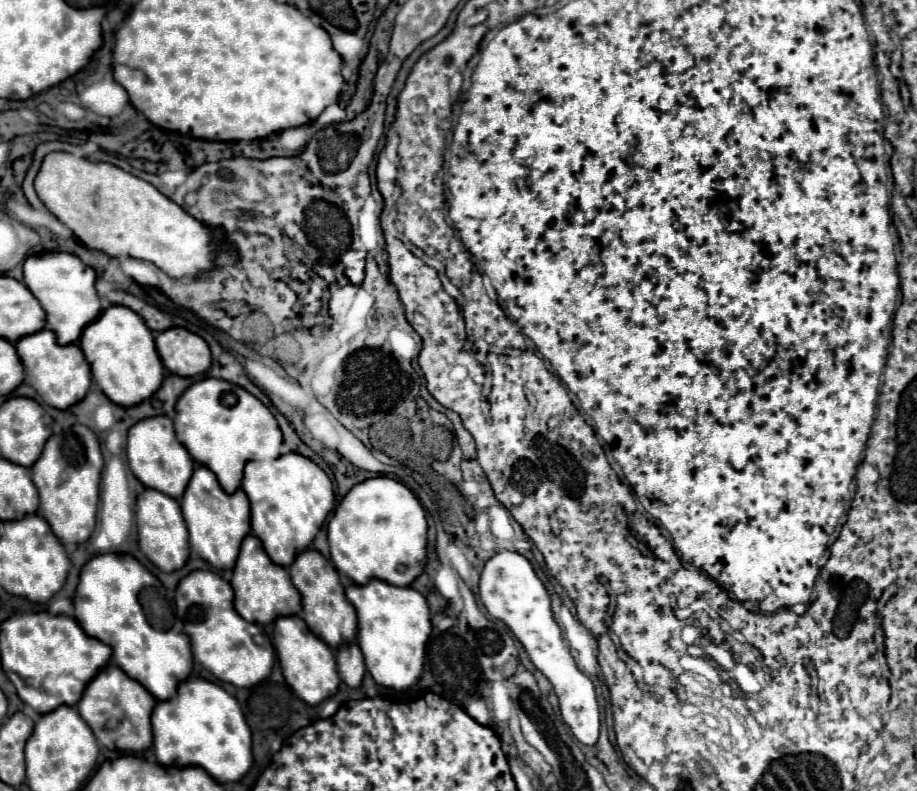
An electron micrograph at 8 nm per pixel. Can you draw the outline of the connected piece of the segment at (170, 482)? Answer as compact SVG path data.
M158 415L158 417L148 417L138 421L130 431L128 431L128 447L126 447L126 457L132 473L150 489L158 489L174 499L180 499L190 477L194 471L194 461L186 453L186 447L174 437L174 427L170 417Z

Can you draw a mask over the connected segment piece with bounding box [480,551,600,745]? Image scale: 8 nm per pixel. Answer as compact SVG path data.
M512 551L496 553L484 565L484 571L480 577L480 601L484 603L486 611L492 617L508 625L508 629L522 643L534 667L554 685L554 691L560 701L562 719L572 729L576 739L584 745L594 745L600 733L600 707L596 699L596 689L592 681L576 667L570 647L562 639L560 627L552 617L550 595L544 583L536 577L530 561Z

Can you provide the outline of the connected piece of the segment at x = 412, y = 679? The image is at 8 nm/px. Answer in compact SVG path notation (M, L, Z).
M372 579L366 585L348 585L346 597L356 609L356 641L374 681L398 691L412 687L422 673L424 645L432 631L426 599L412 587L396 587L380 579Z

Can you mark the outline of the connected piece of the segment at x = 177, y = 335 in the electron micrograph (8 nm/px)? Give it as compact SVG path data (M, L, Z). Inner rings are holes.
M172 327L156 335L156 347L160 343L160 359L164 367L176 375L192 377L198 373L204 373L210 363L210 347L208 343L182 327Z

